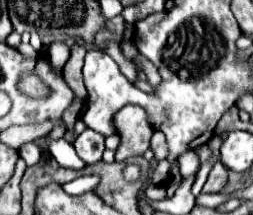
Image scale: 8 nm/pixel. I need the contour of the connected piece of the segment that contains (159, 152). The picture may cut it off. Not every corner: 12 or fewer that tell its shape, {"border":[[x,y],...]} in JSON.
{"border":[[162,131],[152,135],[150,149],[158,161],[168,157],[168,143]]}

